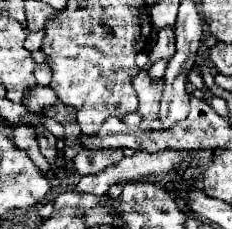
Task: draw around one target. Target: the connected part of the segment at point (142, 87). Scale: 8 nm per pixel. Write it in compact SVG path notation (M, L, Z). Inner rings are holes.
M140 71L134 81L132 81L132 87L136 89L138 93L138 99L140 99L140 107L138 107L138 113L144 117L144 121L154 121L158 119L158 111L160 111L160 97L162 97L162 79L152 83L148 73L146 71Z

